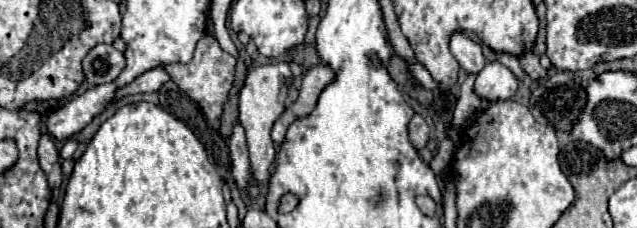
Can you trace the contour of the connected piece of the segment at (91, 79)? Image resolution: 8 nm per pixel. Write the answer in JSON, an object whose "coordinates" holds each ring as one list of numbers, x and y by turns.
{"coordinates":[[97,44,83,58,83,74,91,86,113,82,125,64,125,56,111,44]]}

